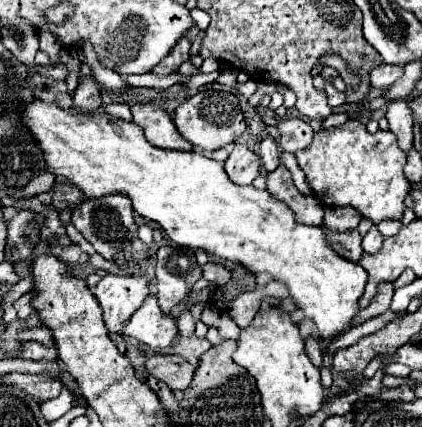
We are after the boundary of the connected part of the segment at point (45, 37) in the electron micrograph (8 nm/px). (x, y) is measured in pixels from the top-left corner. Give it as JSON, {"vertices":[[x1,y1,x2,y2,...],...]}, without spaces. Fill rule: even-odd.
{"vertices":[[42,32,39,35,39,48,50,56,52,65,59,63,61,45,50,32]]}

